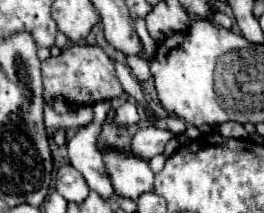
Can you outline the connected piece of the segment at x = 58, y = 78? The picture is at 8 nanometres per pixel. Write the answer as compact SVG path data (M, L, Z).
M73 44L69 48L63 48L59 56L51 56L41 64L43 72L43 96L49 104L53 104L55 98L65 100L67 104L73 104L75 108L93 106L101 100L113 100L123 94L123 86L117 78L113 60L103 52L101 46L79 46Z

